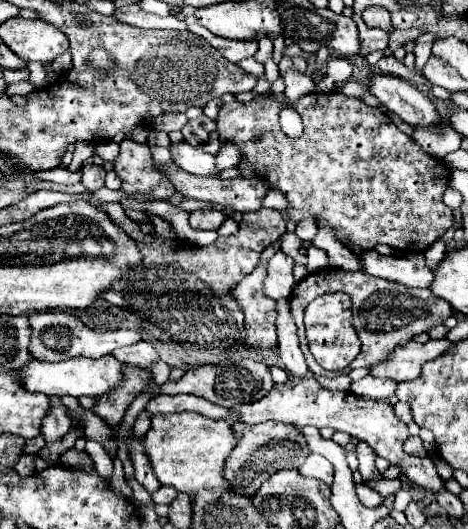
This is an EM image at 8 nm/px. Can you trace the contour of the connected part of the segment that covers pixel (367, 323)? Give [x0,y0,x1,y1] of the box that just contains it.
[290,269,452,377]

